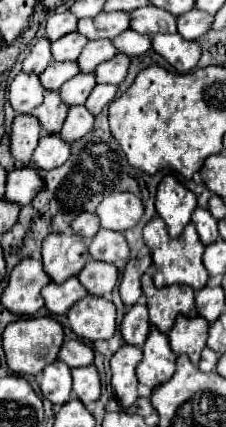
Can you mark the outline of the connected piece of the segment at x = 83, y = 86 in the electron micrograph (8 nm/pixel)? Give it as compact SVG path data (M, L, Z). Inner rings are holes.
M77 74L59 88L59 94L65 106L79 106L85 104L93 88L95 88L93 74Z

